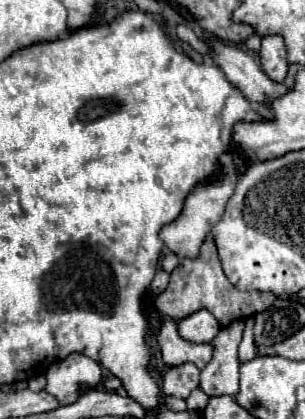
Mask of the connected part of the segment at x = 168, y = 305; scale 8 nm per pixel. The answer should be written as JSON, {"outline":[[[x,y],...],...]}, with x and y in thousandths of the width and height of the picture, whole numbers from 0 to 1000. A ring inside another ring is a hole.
{"outline":[[[679,568],[659,582],[659,601],[646,616],[593,616],[587,635],[561,649],[561,673],[541,697],[528,697],[508,716],[515,740],[567,764],[593,764],[646,740],[685,740],[725,778],[751,778],[770,764],[803,764],[843,745],[862,745],[895,726],[902,706],[889,697],[784,697],[751,678],[744,659],[725,644],[725,625],[711,621],[711,592],[698,568]]]}

